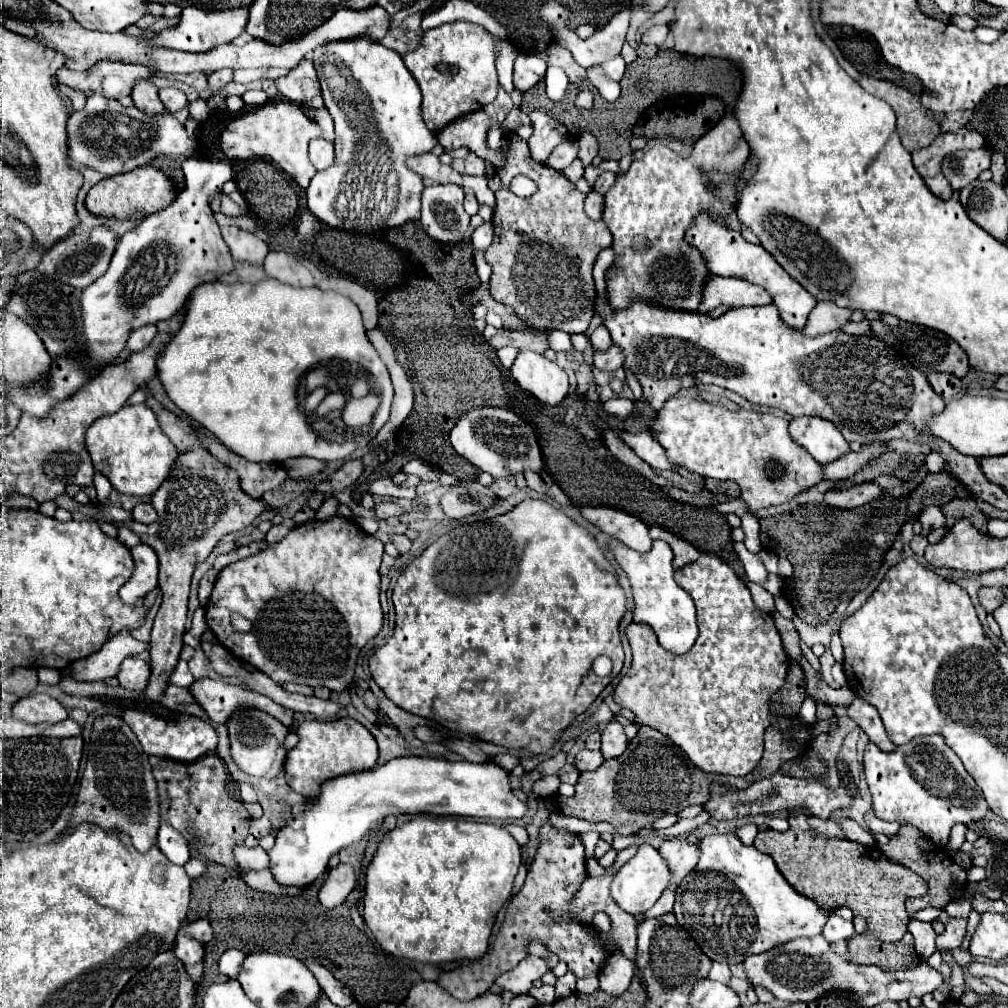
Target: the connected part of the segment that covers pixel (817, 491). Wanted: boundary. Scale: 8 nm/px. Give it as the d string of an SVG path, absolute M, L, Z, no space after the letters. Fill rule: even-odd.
M921 466L921 467L922 470L921 472L919 471L917 476L919 478L920 475L919 482L917 482L918 481L917 477L915 477L911 481L905 482L894 476L884 476L884 475L878 477L873 481L870 481L870 483L877 483L877 485L880 485L885 489L888 488L894 489L897 486L907 486L909 490L913 490L915 488L915 491L913 491L913 493L909 495L909 499L901 499L901 501L897 501L897 503L893 503L893 501L887 501L887 499L877 499L877 501L871 501L869 505L863 505L863 507L859 507L859 509L853 509L853 511L839 511L839 509L831 509L831 507L825 507L825 505L819 505L819 503L823 501L824 495L829 490L829 487L833 485L833 481L826 480L799 493L799 495L795 495L795 497L793 497L791 501L787 501L787 503L783 503L783 505L779 505L779 507L775 507L775 509L767 509L767 511L763 511L763 513L761 513L761 545L763 545L763 549L765 549L765 551L771 551L771 553L775 553L775 555L779 555L779 557L787 557L787 559L791 561L791 565L793 565L793 575L791 575L791 579L785 579L785 591L787 591L787 593L783 593L783 595L785 595L785 597L789 599L789 603L793 605L793 609L795 609L795 613L797 613L797 615L799 615L799 617L801 617L801 619L803 619L805 623L809 623L809 625L819 625L821 621L825 621L825 619L827 619L827 617L829 617L829 615L831 615L831 613L833 613L833 611L837 609L837 605L839 605L839 603L841 603L843 599L847 599L847 597L853 597L855 593L859 593L859 591L863 591L863 589L865 589L865 587L867 587L867 585L871 583L871 579L875 577L875 573L877 573L877 569L881 567L881 563L883 563L883 557L885 557L885 553L887 553L887 551L891 549L891 545L893 545L893 541L897 539L897 533L899 533L899 529L901 529L901 540L903 542L903 550L901 556L902 559L914 556L910 548L910 542L914 537L913 525L914 522L917 520L917 518L909 519L909 515L919 515L919 513L921 513L921 511L923 511L923 509L925 509L927 505L939 505L939 507L941 507L941 505L945 505L947 501L951 501L951 499L955 499L955 497L959 497L959 499L965 499L965 497L971 497L971 493L969 493L969 491L967 491L967 489L965 489L965 487L961 485L961 481L957 481L957 479L955 479L955 477L953 477L953 475L949 473L949 471L941 471L941 473L928 473L925 466ZM871 511L879 511L879 519L877 519L877 517L869 517L869 513L871 513ZM865 517L869 517L869 519L867 519L867 523L869 523L869 525L867 525L867 531L865 531L865 537L867 537L867 539L865 539L865 541L861 541L859 537L861 537L861 525L865 523ZM841 537L845 537L845 541L849 541L849 545L841 545Z

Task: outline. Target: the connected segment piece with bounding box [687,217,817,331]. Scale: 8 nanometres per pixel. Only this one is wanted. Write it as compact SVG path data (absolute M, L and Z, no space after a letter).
M699 217L697 225L693 225L693 229L689 229L687 237L689 237L689 241L693 241L693 245L697 245L697 249L701 249L705 253L705 261L709 261L709 269L713 269L713 275L737 277L737 279L745 279L749 283L761 285L773 297L773 303L777 305L781 319L787 325L791 325L793 329L799 329L799 331L805 327L811 309L817 305L817 299L813 295L809 295L807 289L801 287L795 279L791 279L761 245L747 243L741 237L741 233L737 233L733 229L721 229L721 225L713 225L713 221L709 221L707 217Z

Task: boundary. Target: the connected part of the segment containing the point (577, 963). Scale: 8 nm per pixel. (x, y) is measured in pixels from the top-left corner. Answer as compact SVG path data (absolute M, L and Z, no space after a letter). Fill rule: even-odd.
M545 823L539 831L539 841L541 843L533 863L529 865L525 885L511 897L505 909L505 919L499 927L499 933L495 935L489 953L473 965L461 967L459 971L447 971L437 977L437 983L455 999L471 1001L483 995L501 973L513 969L521 959L529 955L527 943L533 939L543 941L547 949L551 949L561 961L565 961L577 977L587 977L605 965L607 955L599 947L599 939L595 939L585 925L577 925L577 921L567 915L567 905L573 899L573 893L577 893L583 879L587 877L585 853L579 837L575 833L555 831L549 823ZM549 905L553 913L545 913Z

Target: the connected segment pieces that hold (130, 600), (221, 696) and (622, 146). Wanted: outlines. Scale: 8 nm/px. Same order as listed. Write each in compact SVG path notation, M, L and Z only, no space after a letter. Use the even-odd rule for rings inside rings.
M141 543L131 549L133 561L135 561L135 571L131 579L119 589L119 597L125 605L135 605L141 601L147 593L151 593L157 587L157 573L159 573L159 561L153 549L149 545Z
M199 679L191 685L191 693L215 723L227 723L237 709L265 711L267 715L273 715L287 727L293 721L293 711L287 709L285 713L285 707L273 703L269 697L261 693L243 689L241 685L231 685L215 679Z
M661 49L655 59L635 59L633 63L627 65L627 71L621 79L621 97L615 103L597 101L597 93L593 91L593 87L589 85L587 79L577 85L571 83L569 91L565 95L565 101L553 103L545 95L545 83L539 81L533 89L523 93L521 111L525 111L525 113L531 113L535 109L545 111L555 121L565 125L565 129L569 131L569 137L575 137L575 139L581 137L585 131L595 135L595 139L599 143L599 157L603 161L607 161L607 159L619 161L623 155L633 153L629 147L629 139L631 139L631 129L633 129L635 121L639 119L639 115L643 111L647 111L647 107L655 105L657 101L661 101L665 97L677 97L677 95L709 95L709 97L721 99L723 105L731 107L735 103L739 91L741 91L741 73L731 61L723 61L723 59L715 59L715 57L699 59L699 57L675 53L671 49ZM585 89L589 89L595 97L595 103L591 109L581 109L575 105L577 95Z

